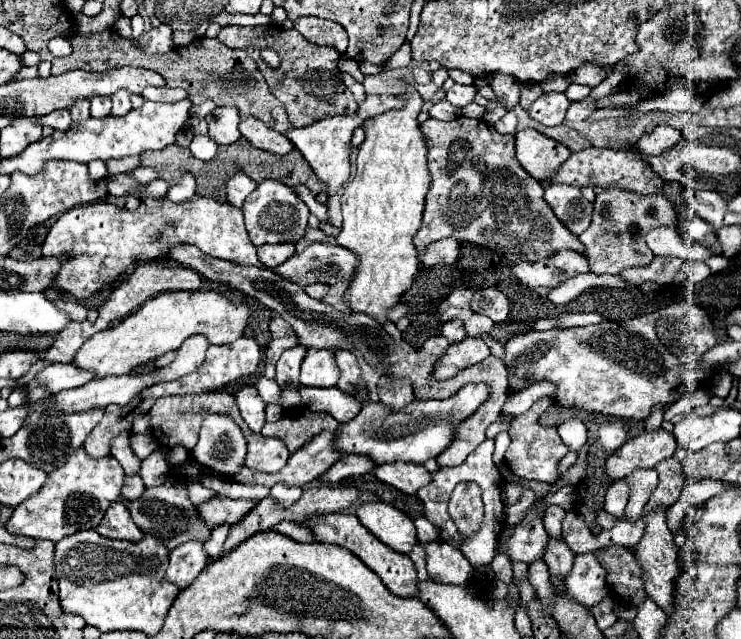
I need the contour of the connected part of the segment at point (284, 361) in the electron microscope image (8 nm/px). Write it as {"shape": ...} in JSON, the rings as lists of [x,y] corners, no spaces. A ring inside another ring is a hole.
{"shape":[[[299,344],[295,348],[289,348],[283,352],[283,356],[277,362],[277,384],[283,390],[297,390],[299,388],[299,366],[305,356],[305,346]]]}

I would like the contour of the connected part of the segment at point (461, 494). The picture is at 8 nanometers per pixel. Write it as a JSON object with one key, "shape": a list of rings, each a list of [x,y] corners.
{"shape":[[[467,482],[467,488],[455,488],[449,500],[449,516],[453,518],[461,536],[473,536],[479,532],[483,522],[483,506],[480,502],[480,488],[474,482]]]}

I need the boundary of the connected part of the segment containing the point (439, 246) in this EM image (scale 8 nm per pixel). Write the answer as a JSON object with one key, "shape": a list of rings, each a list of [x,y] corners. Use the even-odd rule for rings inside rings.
{"shape":[[[443,238],[439,242],[433,242],[429,248],[423,248],[423,252],[417,254],[419,264],[425,268],[439,266],[439,264],[453,264],[459,254],[459,242],[455,238]]]}

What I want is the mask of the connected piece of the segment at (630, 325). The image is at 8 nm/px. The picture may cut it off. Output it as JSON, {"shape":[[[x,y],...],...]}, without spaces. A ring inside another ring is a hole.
{"shape":[[[679,302],[671,304],[667,308],[661,308],[657,312],[637,316],[625,322],[601,322],[593,326],[583,328],[559,328],[559,330],[547,330],[547,332],[527,332],[511,338],[505,344],[505,366],[517,368],[519,376],[529,376],[535,380],[549,380],[557,384],[557,404],[563,408],[569,408],[573,404],[583,406],[585,410],[601,412],[615,418],[625,420],[643,420],[649,416],[651,406],[661,404],[669,406],[683,392],[689,392],[695,388],[695,370],[701,360],[701,356],[717,346],[717,338],[713,334],[713,328],[723,328],[719,320],[707,320],[707,314],[691,304],[691,302]],[[683,362],[691,362],[691,368],[683,370]]]}

